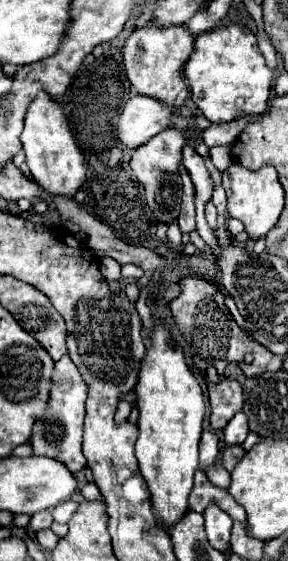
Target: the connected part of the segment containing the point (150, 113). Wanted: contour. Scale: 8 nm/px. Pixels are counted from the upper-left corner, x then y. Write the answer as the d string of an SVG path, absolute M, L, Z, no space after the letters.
M133 96L123 108L115 138L129 150L139 148L155 134L169 128L173 118L173 110L165 104L159 104L159 100Z

